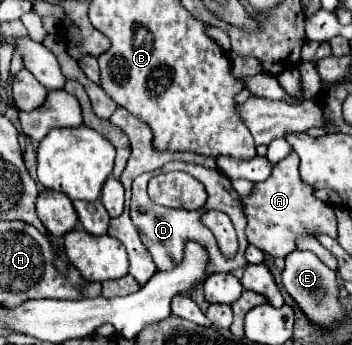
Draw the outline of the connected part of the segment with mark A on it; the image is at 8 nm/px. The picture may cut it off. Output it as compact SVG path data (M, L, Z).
M290 153L286 159L278 161L272 169L272 175L262 181L256 183L254 191L250 197L242 199L246 217L248 217L248 227L246 227L246 237L248 243L256 245L258 249L262 249L264 253L276 255L276 257L286 257L290 251L296 249L294 239L298 233L310 233L310 231L320 231L326 233L330 237L336 237L336 215L334 209L324 203L318 201L312 195L312 187L308 187L306 183L302 183L300 175L298 175L298 155Z

